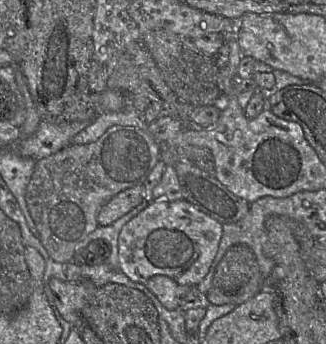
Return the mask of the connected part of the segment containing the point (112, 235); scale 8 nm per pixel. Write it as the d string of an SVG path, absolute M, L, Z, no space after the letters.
M142 201L139 205L133 208L126 215L120 217L116 222L113 222L111 227L109 226L98 226L95 232L90 233L83 241L85 248L95 240L104 240L109 245L109 256L106 263L113 269L119 270L119 244L118 237L122 227L133 217L138 215L140 212L145 210L149 206L149 202Z

